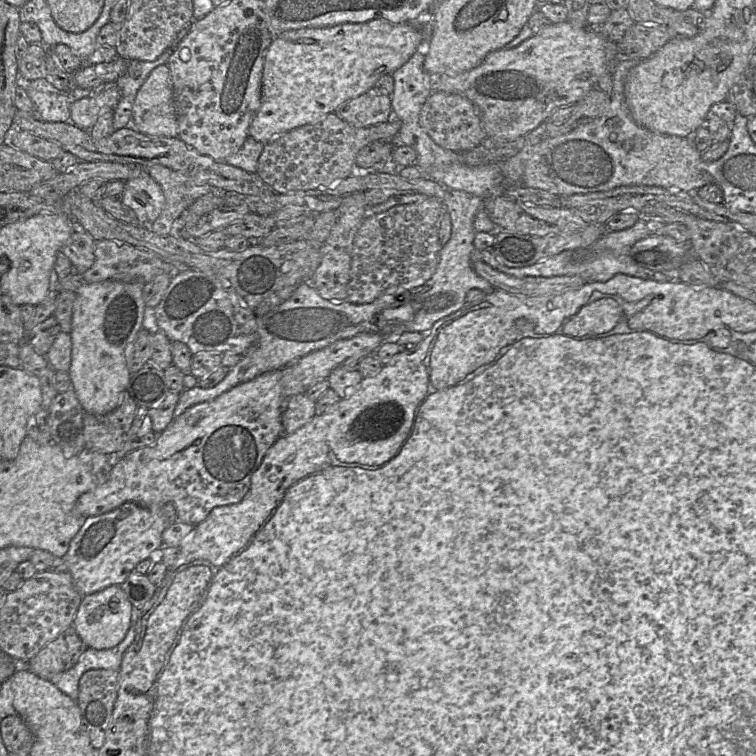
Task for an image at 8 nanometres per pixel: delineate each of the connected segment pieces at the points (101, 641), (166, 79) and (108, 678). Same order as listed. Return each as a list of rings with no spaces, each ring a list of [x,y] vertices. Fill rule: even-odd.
[[[111,585],[82,598],[72,626],[88,648],[104,650],[117,646],[125,638],[132,618],[132,604],[119,585]]]
[[[166,64],[156,67],[139,89],[128,127],[146,135],[178,137],[174,86]]]
[[[86,671],[79,681],[76,700],[91,746],[98,750],[105,741],[106,729],[118,695],[119,671]]]

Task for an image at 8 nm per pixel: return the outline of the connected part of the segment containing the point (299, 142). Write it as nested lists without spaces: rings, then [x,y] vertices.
[[[335,113],[320,121],[292,129],[264,145],[258,159],[257,175],[275,193],[289,194],[332,186],[351,176],[358,152],[374,141],[397,141],[401,121],[391,116],[386,123],[368,127],[355,127]]]

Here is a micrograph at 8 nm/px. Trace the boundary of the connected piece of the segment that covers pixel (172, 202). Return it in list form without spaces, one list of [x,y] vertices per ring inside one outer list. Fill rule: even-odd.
[[[153,165],[144,170],[161,186],[165,204],[160,216],[150,229],[160,235],[173,234],[177,221],[198,198],[213,188],[197,185],[187,176],[162,165]]]

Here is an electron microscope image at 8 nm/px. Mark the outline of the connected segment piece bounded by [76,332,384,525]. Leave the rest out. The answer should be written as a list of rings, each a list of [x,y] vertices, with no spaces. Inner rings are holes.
[[[373,332],[335,341],[288,366],[264,372],[211,401],[188,408],[180,416],[173,418],[157,435],[153,444],[131,452],[113,465],[107,482],[97,485],[78,498],[77,511],[84,517],[90,517],[110,512],[126,502],[134,502],[151,511],[160,511],[164,504],[172,503],[176,510],[176,521],[198,525],[212,509],[239,503],[249,491],[251,476],[261,464],[264,455],[282,435],[284,402],[291,396],[305,393],[315,383],[327,379],[332,370],[346,359],[371,355],[383,342],[382,335]]]

